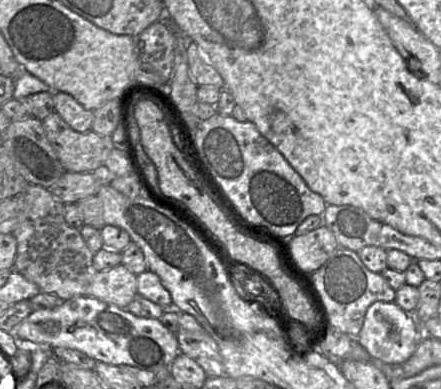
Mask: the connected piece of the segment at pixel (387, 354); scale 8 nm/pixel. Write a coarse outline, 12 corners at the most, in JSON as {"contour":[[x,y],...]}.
{"contour":[[395,302],[368,307],[356,338],[372,358],[400,364],[424,334]]}

